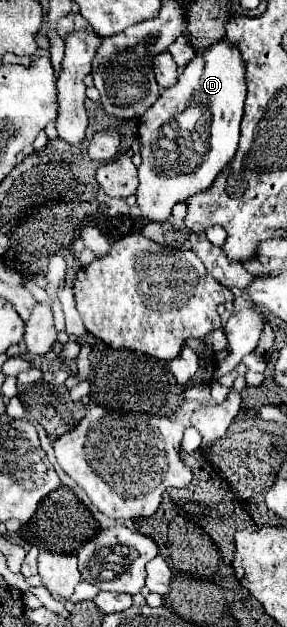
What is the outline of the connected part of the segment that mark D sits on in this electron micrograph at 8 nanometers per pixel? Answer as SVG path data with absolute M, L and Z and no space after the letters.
M226 37L206 47L202 53L182 69L178 83L170 89L164 89L158 101L144 113L140 119L140 155L142 165L138 167L138 207L142 215L150 221L166 221L172 207L180 201L186 201L194 193L208 189L216 175L224 169L224 165L234 157L240 137L240 121L244 115L244 99L246 99L246 63L236 45L232 45Z

